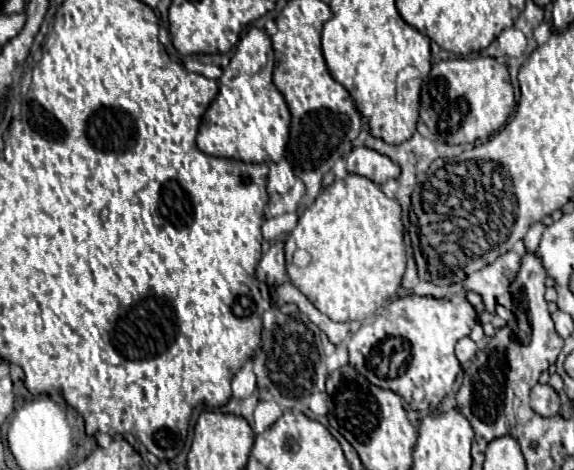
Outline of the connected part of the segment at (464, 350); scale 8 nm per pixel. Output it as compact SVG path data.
M463 337L463 339L457 341L457 345L455 345L455 355L457 355L457 359L459 359L461 363L467 363L469 359L473 359L475 353L477 353L477 345L475 345L469 337Z

